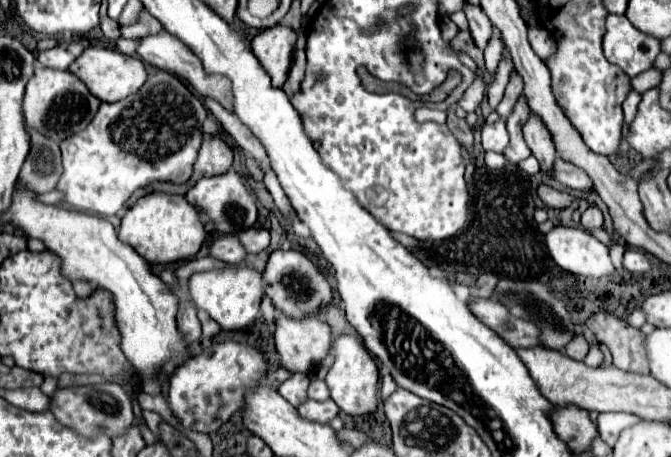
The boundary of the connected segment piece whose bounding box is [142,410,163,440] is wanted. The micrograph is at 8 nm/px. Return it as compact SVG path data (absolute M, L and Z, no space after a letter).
M142 410L143 418L148 426L148 428L155 435L156 439L159 439L159 422L161 422L162 417L156 412L150 410Z

